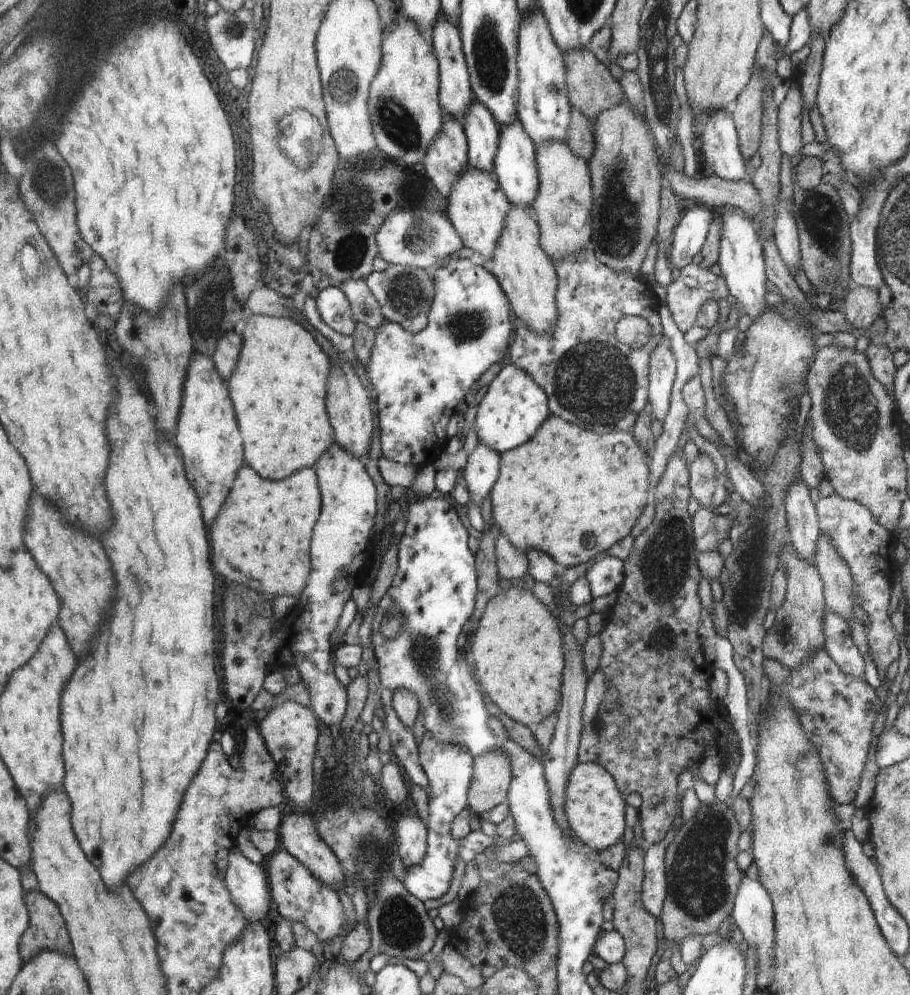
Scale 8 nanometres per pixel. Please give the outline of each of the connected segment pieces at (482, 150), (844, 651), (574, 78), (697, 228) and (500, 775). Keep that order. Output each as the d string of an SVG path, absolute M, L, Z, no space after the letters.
M474 95L463 122L469 143L468 164L483 171L492 171L500 142L500 127L491 110Z
M826 608L824 620L825 649L837 665L850 676L864 679L865 662L851 637L846 619Z
M573 48L564 52L565 66L568 69L568 95L570 104L576 107L584 116L594 121L604 109L617 105L624 100L624 91L621 84L618 84L608 68L600 64L592 51L586 49Z
M700 203L696 205L698 208L692 208L682 216L670 236L668 262L674 271L692 263L692 258L701 251L706 240L712 222L712 213L710 208Z
M498 749L477 756L469 788L471 811L485 817L495 806L506 801L512 779L511 760L504 751Z

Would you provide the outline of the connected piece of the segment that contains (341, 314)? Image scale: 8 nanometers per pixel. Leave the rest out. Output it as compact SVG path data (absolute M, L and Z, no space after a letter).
M330 287L321 290L316 296L316 306L320 316L334 332L351 336L355 329L355 320L350 303L342 289Z

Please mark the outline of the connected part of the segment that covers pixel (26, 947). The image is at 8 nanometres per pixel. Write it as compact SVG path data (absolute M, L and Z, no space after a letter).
M41 889L27 891L31 912L30 928L22 937L21 953L26 963L45 950L74 955L75 946L61 906Z

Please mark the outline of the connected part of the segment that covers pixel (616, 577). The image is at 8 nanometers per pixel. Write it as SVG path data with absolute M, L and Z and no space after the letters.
M606 555L590 562L584 575L588 579L593 598L600 598L621 588L625 580L625 566L623 560Z

